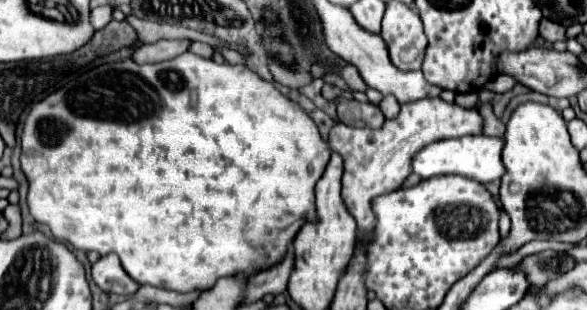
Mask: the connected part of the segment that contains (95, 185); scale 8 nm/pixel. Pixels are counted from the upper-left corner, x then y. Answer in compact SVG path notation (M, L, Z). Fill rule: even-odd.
M184 52L172 60L164 60L164 62L158 62L158 64L136 64L132 58L124 58L124 60L118 60L118 62L108 62L108 64L102 64L94 70L90 70L88 74L84 74L82 78L66 84L64 88L56 90L54 94L50 94L48 98L44 98L42 102L34 104L32 110L28 112L26 116L26 122L24 122L24 130L22 130L22 156L20 156L20 162L22 162L22 170L30 182L30 190L28 190L28 206L30 206L30 214L34 216L36 222L42 222L42 224L48 224L52 234L58 238L58 240L66 240L70 244L74 244L76 248L80 250L96 250L100 252L100 256L104 254L118 254L120 262L122 262L122 268L138 282L138 284L150 284L150 286L156 286L156 288L164 288L164 290L174 290L174 292L204 292L204 290L210 290L218 278L222 276L236 276L236 274L244 274L244 278L250 278L250 276L256 276L276 264L280 264L280 260L284 260L284 252L288 252L288 246L290 242L296 238L296 234L300 232L300 228L306 224L306 222L312 222L316 224L318 222L318 216L316 216L316 206L314 206L314 186L316 182L320 180L320 176L324 174L324 168L330 160L330 148L328 144L322 140L314 120L302 110L300 104L296 104L294 100L290 100L288 96L284 96L272 82L266 82L262 80L258 74L254 74L250 68L238 64L238 66L232 66L228 62L224 64L216 64L208 58L202 58L202 56L196 56L192 52Z

